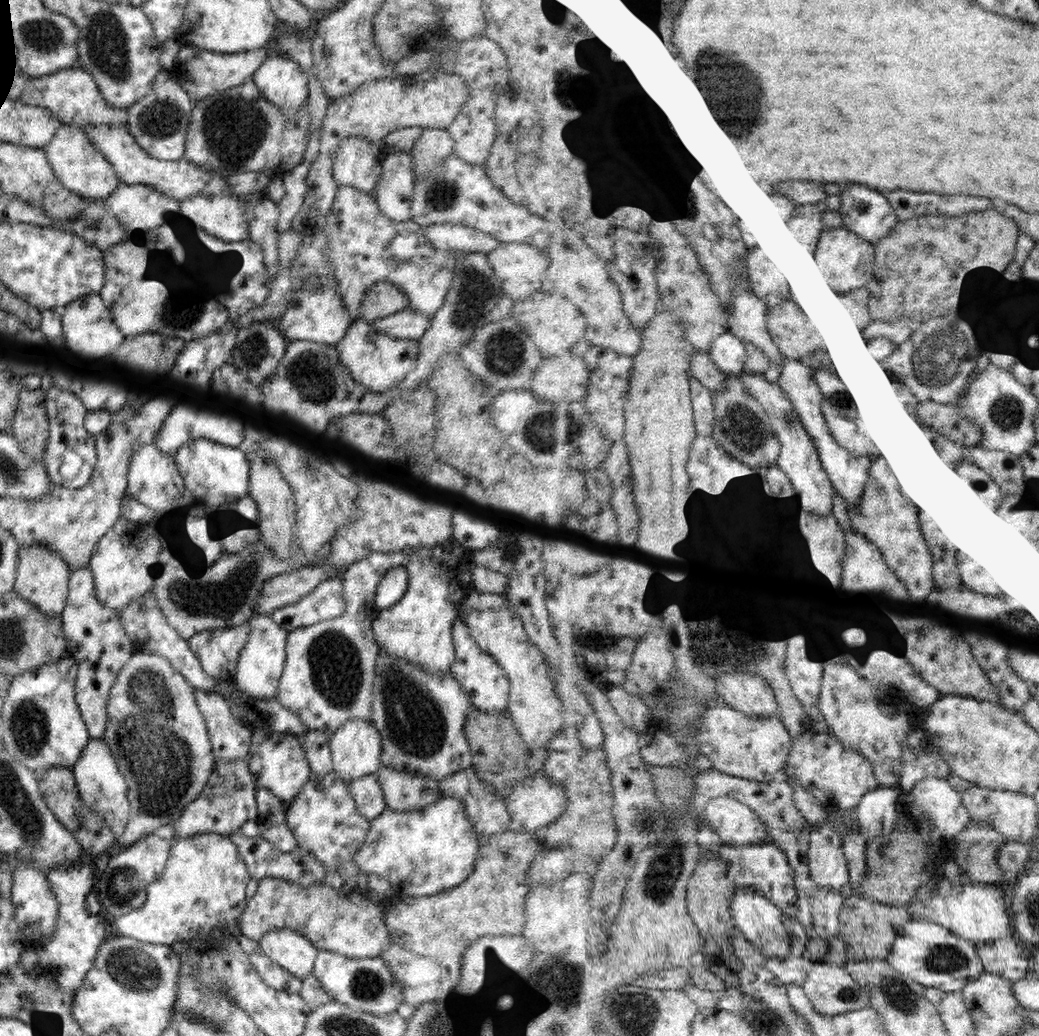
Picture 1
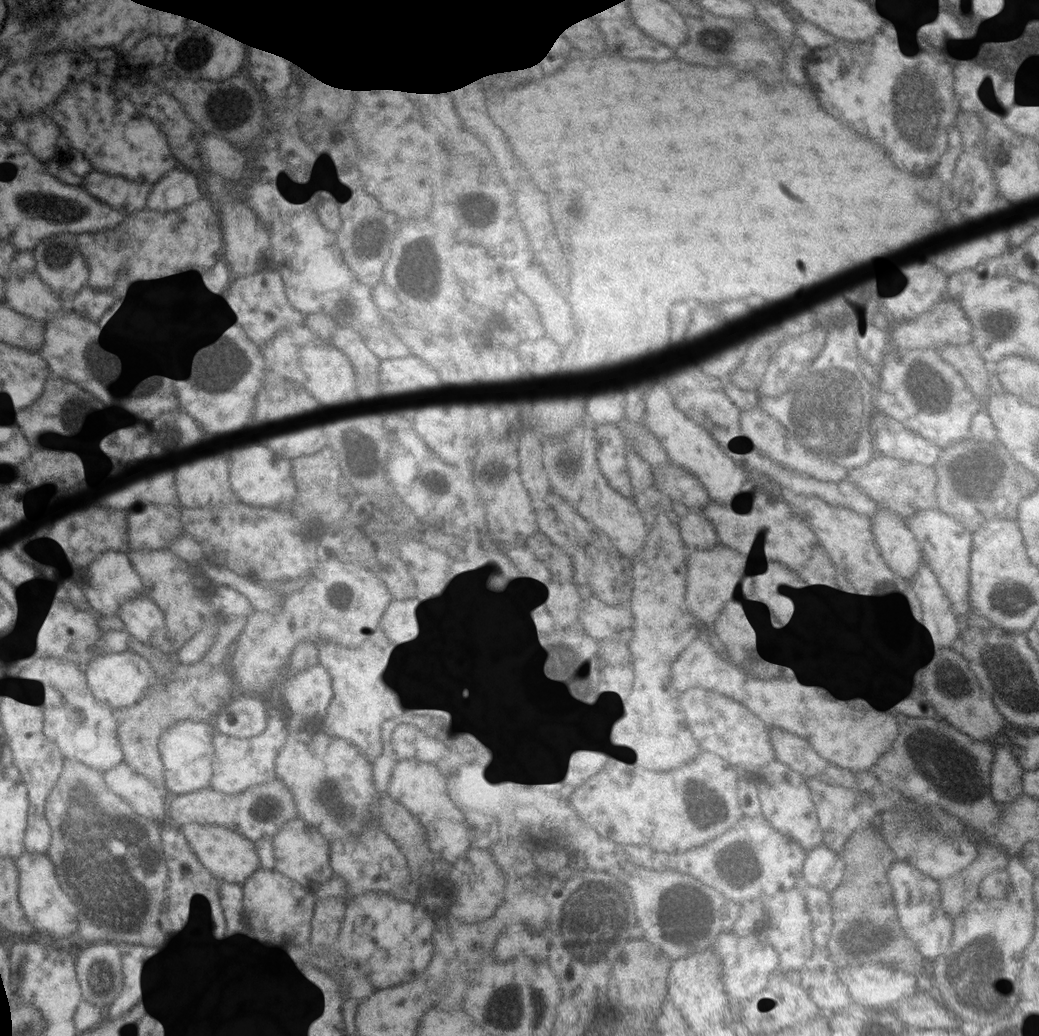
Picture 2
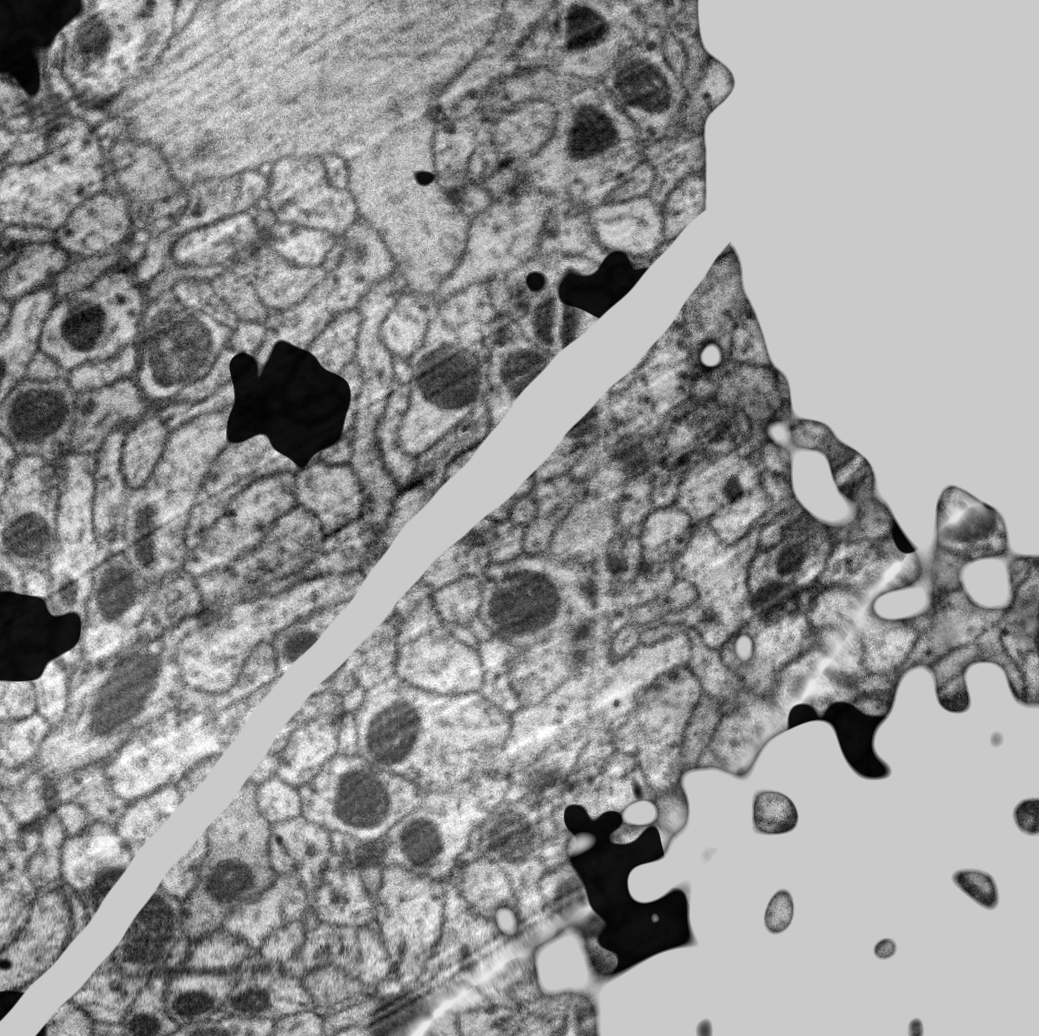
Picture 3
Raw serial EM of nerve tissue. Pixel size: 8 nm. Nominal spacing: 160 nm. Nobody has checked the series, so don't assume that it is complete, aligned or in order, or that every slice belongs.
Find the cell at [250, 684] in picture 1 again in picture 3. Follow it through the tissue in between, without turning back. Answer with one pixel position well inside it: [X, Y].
[886, 640]

